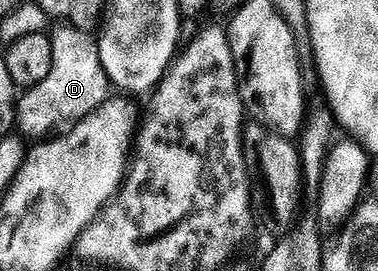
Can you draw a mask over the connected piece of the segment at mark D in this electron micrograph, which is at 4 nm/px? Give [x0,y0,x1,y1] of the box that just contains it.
[17,24,109,138]

